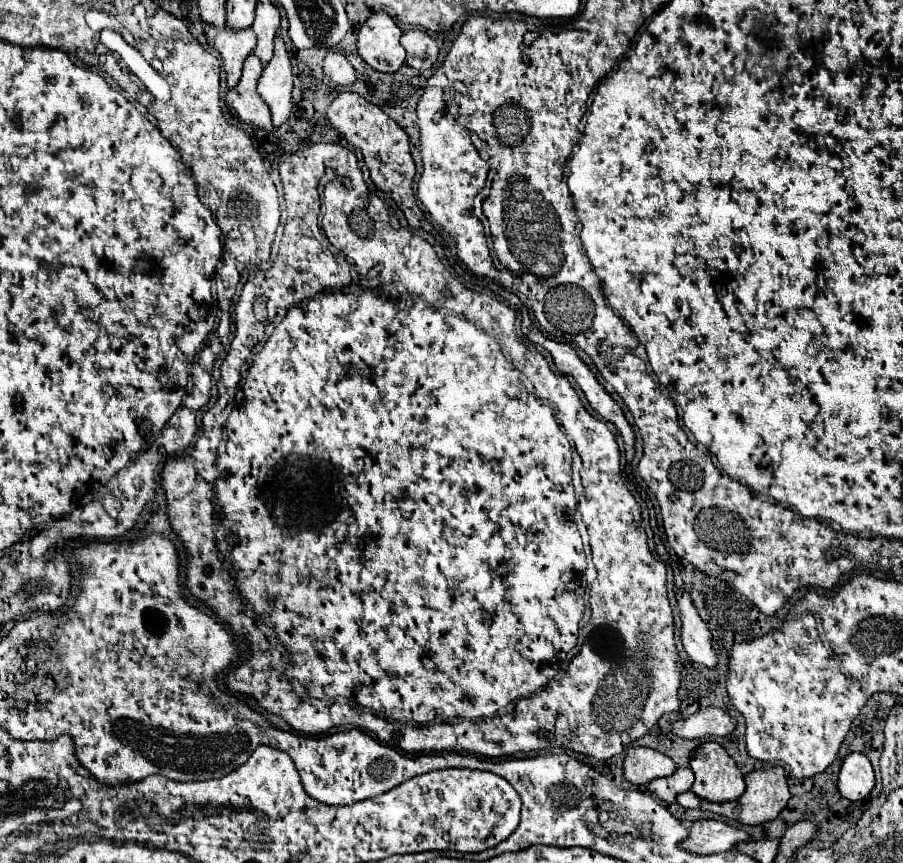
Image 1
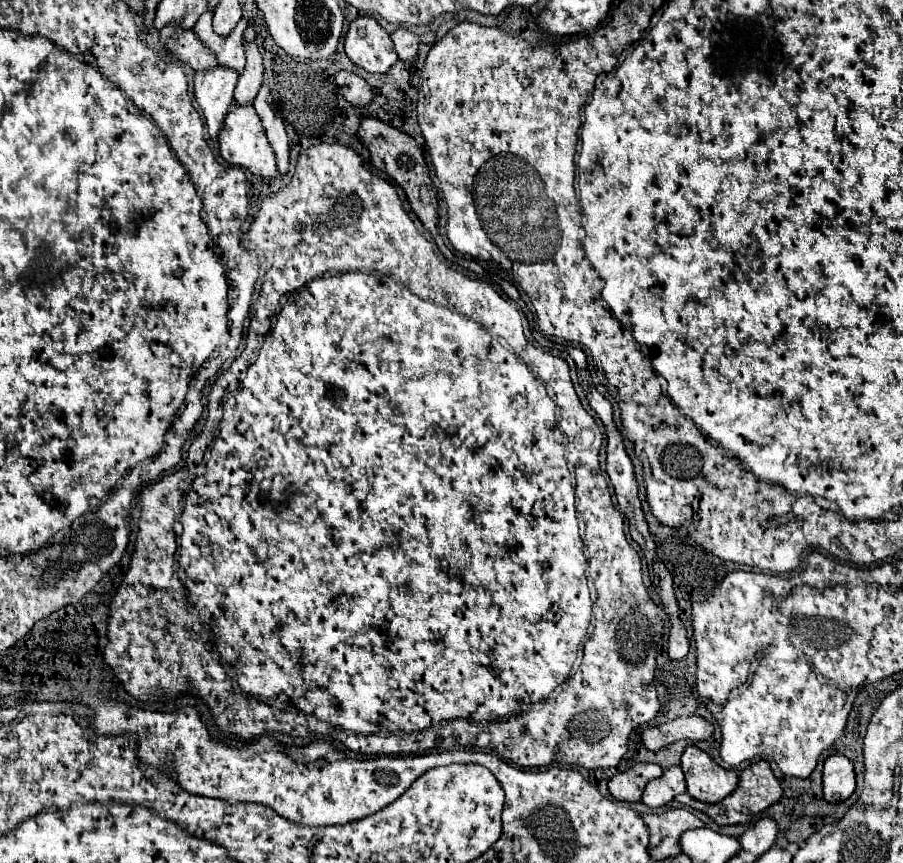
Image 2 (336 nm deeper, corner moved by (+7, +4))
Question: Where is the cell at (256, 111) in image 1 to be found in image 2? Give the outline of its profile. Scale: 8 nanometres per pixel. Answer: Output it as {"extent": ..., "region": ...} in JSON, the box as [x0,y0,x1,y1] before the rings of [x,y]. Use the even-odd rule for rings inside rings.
{"extent":[218,102,278,180],"region":[[[232,102],[228,114],[226,114],[226,120],[224,120],[224,126],[220,130],[220,136],[218,136],[218,146],[220,146],[220,154],[226,162],[230,164],[238,164],[238,166],[244,166],[248,168],[252,174],[256,176],[262,176],[266,180],[274,178],[278,174],[276,170],[276,158],[274,158],[274,150],[270,150],[270,142],[262,130],[262,124],[260,120],[256,118],[256,112],[252,108],[252,104],[246,104],[246,106],[238,106],[238,102]]]}

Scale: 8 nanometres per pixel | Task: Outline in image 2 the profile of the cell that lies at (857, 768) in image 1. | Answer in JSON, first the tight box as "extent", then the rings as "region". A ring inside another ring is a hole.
{"extent":[824,754,856,802],"region":[[[844,754],[828,756],[824,762],[824,798],[828,802],[842,802],[856,790],[854,764]]]}

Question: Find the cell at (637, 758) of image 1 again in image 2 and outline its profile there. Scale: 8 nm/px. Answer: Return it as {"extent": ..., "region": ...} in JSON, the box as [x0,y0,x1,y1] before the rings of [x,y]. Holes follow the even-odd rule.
{"extent":[608,764,662,802],"region":[[[634,764],[632,768],[616,774],[608,782],[608,790],[616,800],[638,802],[646,784],[654,778],[660,778],[662,768],[658,764]]]}

